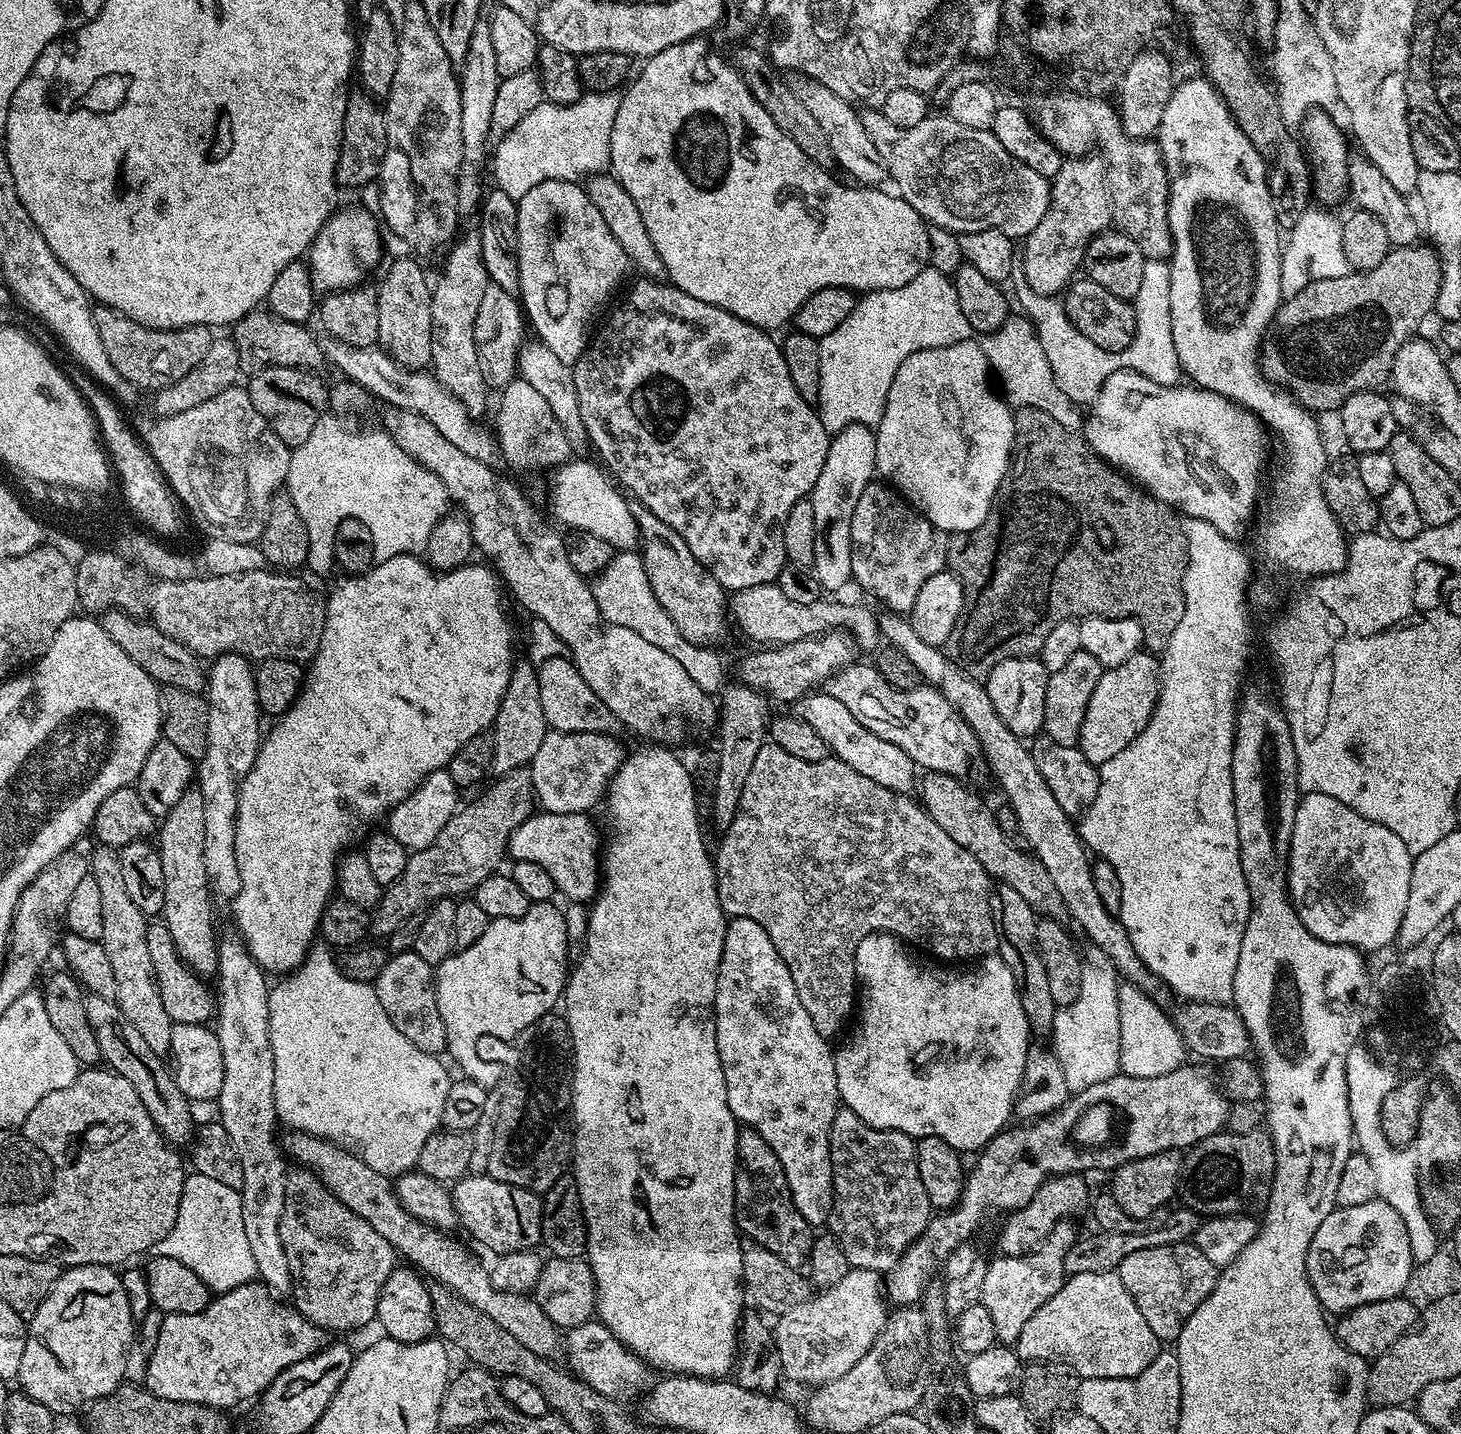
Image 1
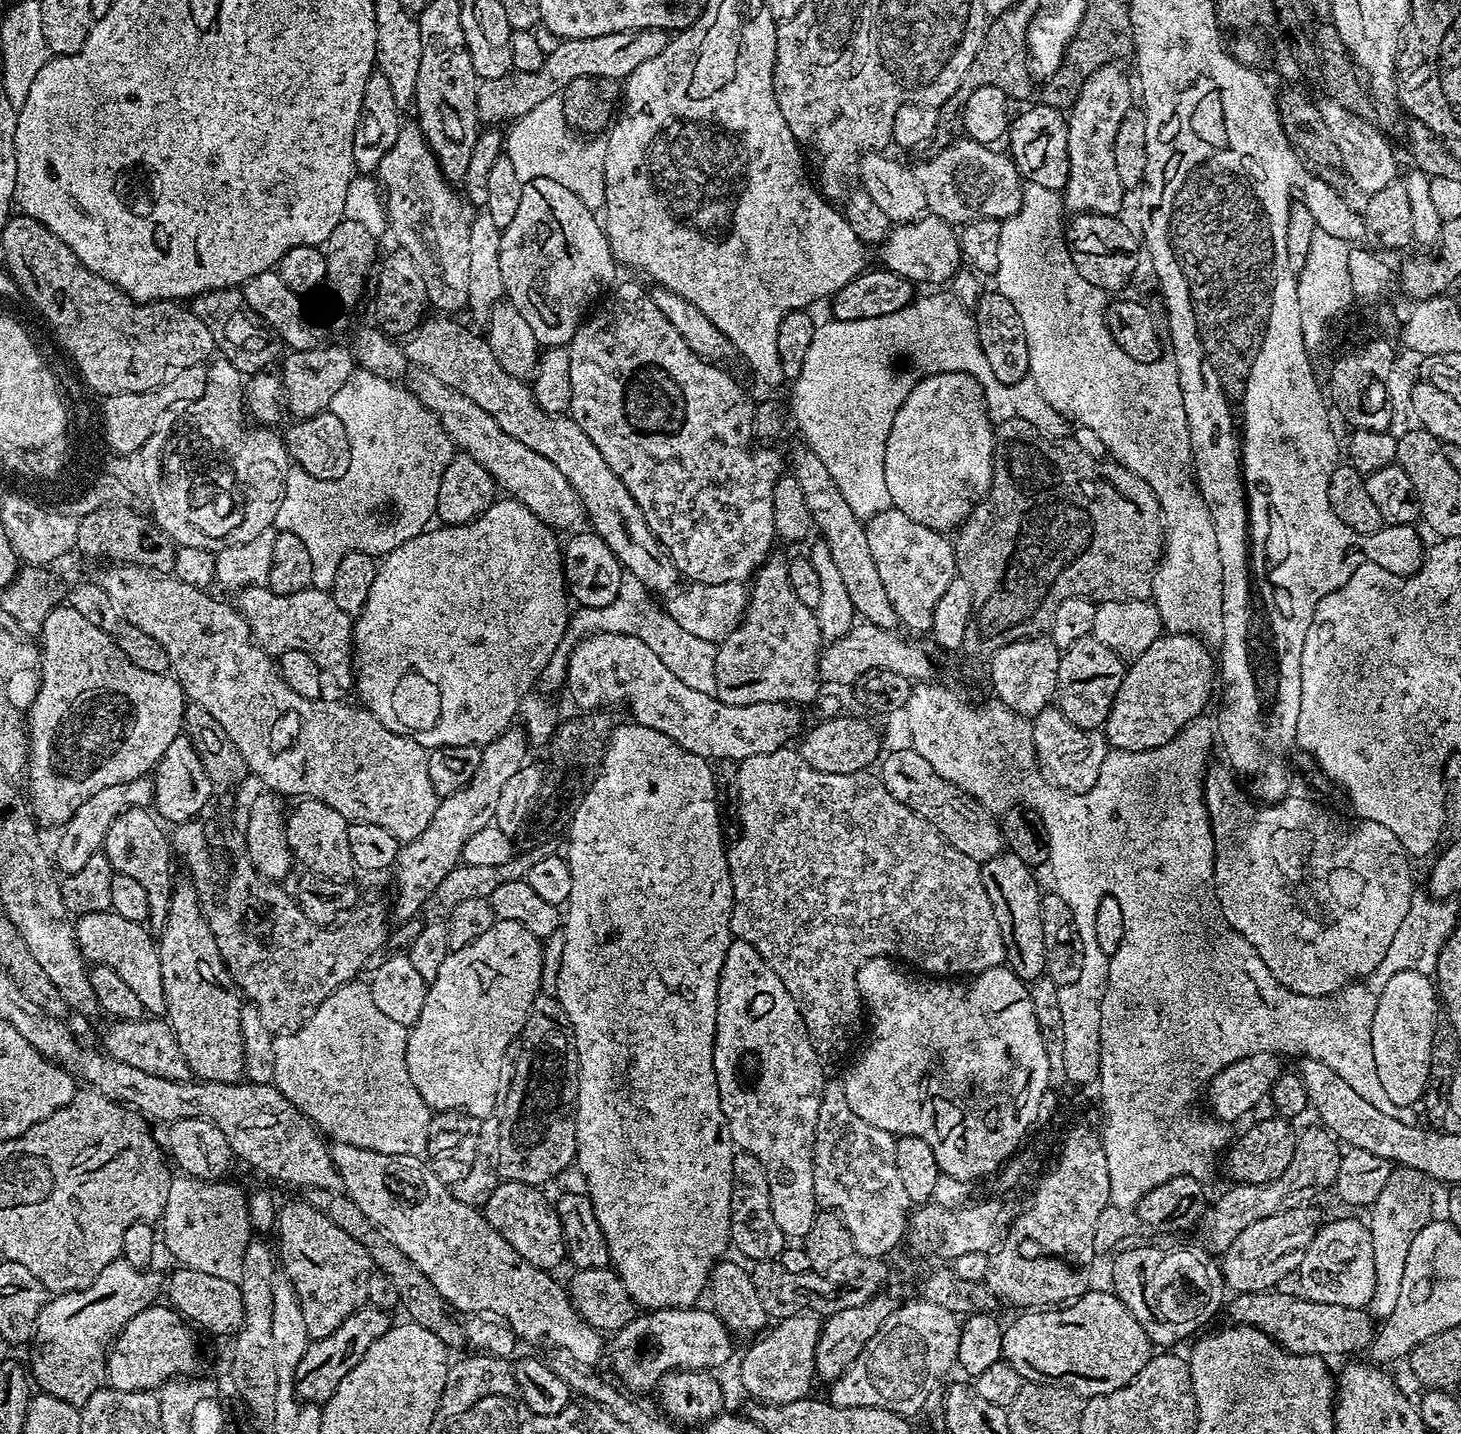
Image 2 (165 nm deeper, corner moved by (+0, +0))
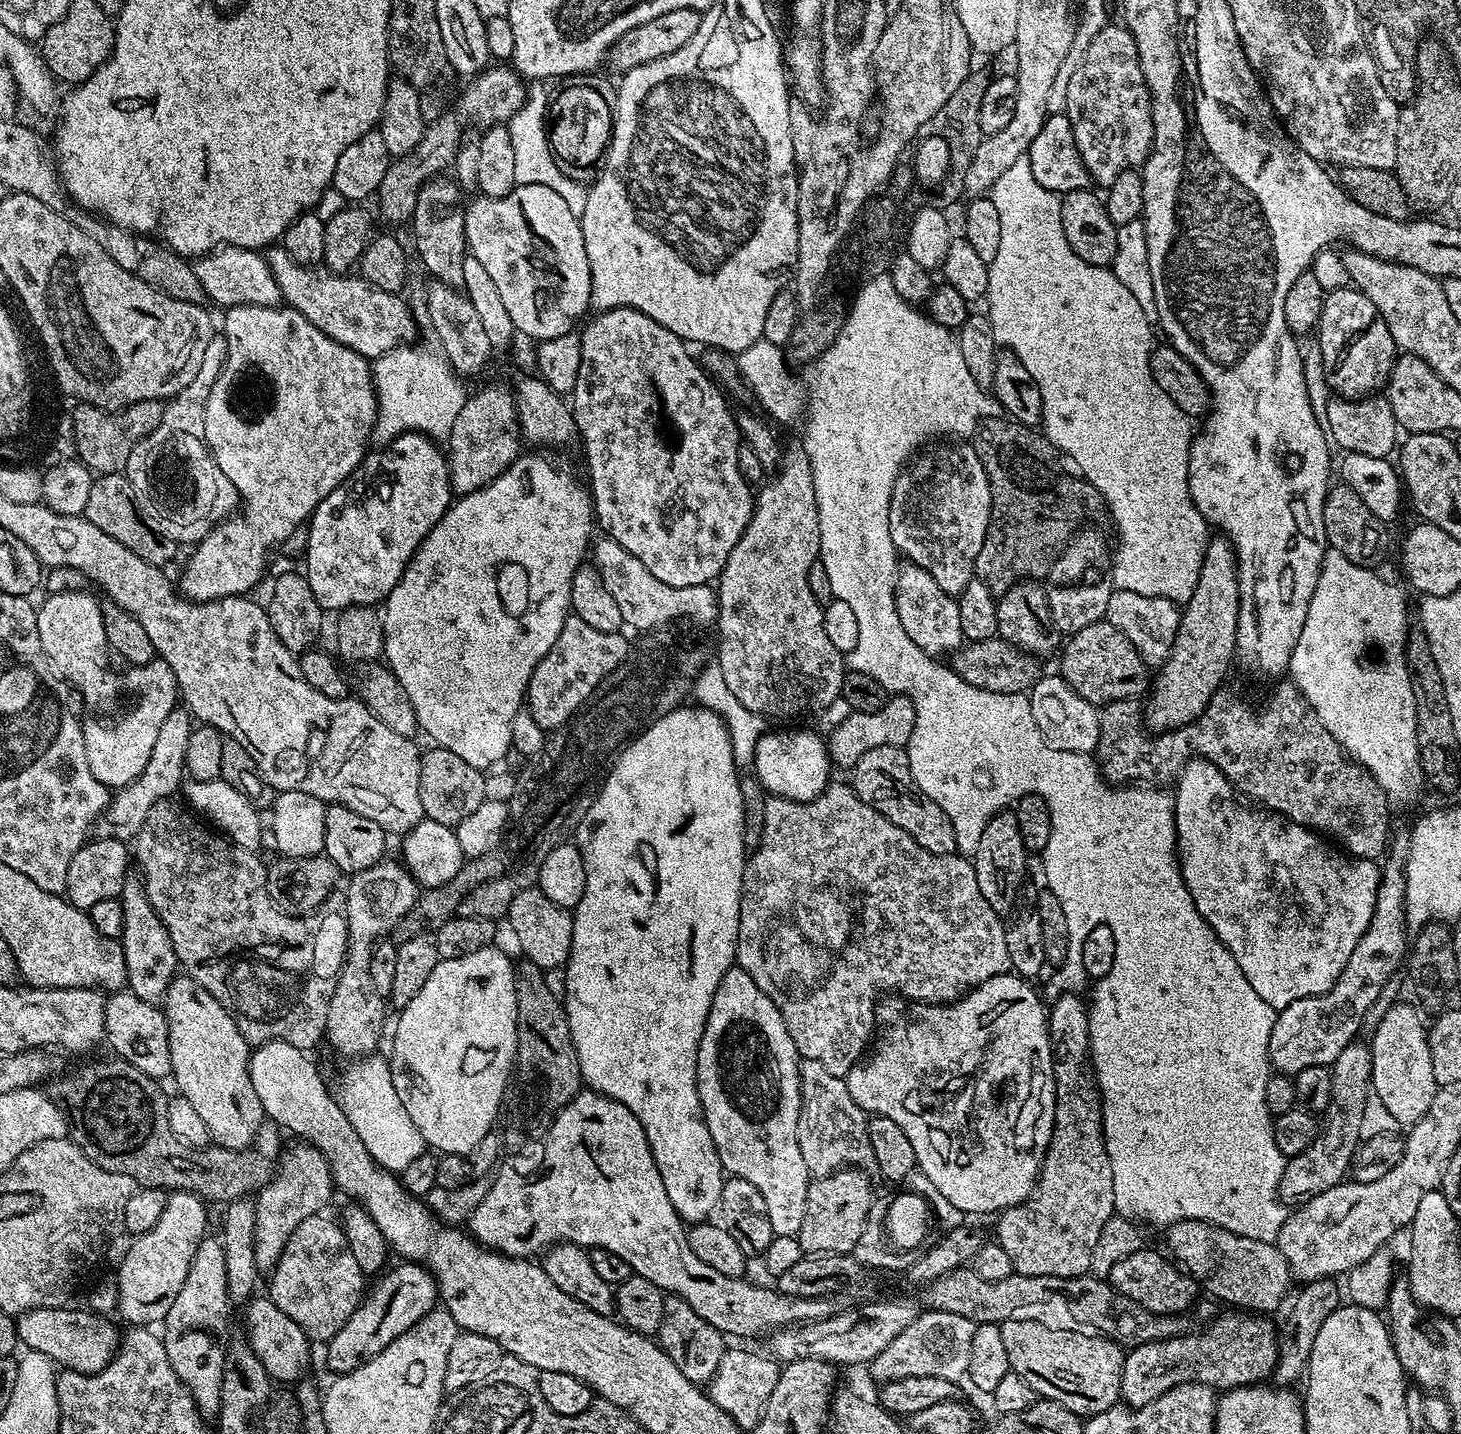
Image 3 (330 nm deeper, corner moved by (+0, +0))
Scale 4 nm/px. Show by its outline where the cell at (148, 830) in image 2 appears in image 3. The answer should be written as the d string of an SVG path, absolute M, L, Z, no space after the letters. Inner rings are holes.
M128 878L118 899L122 906L122 934L119 942L126 958L127 991L142 998L142 1002L159 1005L168 992L170 982L178 975L178 963L170 934L151 906L147 890L139 879Z

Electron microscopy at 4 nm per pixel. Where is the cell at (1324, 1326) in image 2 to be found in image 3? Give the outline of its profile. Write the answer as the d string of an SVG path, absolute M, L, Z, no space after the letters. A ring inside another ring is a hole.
M1228 1310L1209 1328L1133 1347L1124 1357L1120 1395L1127 1407L1141 1408L1179 1384L1205 1384L1213 1390L1242 1388L1267 1381L1280 1357L1278 1328L1264 1314Z

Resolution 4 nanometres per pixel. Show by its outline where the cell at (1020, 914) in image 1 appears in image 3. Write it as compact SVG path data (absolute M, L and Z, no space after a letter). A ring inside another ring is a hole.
M1015 811L997 812L986 822L986 830L982 830L982 838L978 838L978 850L970 859L974 874L978 878L978 890L982 890L982 898L990 902L990 906L1000 917L1011 917L1021 899L1020 887L1024 884L1030 859L1028 848L1022 842L1022 834L1018 830Z

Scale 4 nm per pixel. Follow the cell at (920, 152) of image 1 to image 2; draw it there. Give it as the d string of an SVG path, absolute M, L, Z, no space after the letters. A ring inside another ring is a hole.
M963 139L943 145L941 152L934 153L921 168L915 169L927 211L953 226L965 226L978 219L1007 220L1020 209L1024 193L1015 162L1007 151L995 152L987 143Z

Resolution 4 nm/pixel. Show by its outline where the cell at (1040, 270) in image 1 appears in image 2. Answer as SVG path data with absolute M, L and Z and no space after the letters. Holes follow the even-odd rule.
M1114 63L1094 70L1067 113L1070 172L1062 193L1062 204L1069 213L1097 212L1117 217L1122 209L1126 189L1114 166L1114 138L1124 116L1134 108L1134 84L1128 81L1120 67L1119 63Z

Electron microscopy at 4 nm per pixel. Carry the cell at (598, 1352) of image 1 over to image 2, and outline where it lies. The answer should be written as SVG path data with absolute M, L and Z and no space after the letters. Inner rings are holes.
M700 1307L645 1311L611 1337L610 1356L612 1352L615 1379L629 1393L648 1392L652 1387L653 1391L668 1372L679 1372L681 1368L717 1370L731 1358L733 1333L715 1311Z

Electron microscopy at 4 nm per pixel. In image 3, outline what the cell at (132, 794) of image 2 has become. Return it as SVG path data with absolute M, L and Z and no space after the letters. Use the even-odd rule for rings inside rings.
M177 708L162 722L157 735L157 741L151 750L146 770L134 783L119 789L112 797L100 819L96 823L96 832L99 837L114 838L121 841L131 841L140 832L152 806L158 801L171 799L180 786L183 785L186 773L184 770L186 745L189 742L194 724L191 713L187 709Z

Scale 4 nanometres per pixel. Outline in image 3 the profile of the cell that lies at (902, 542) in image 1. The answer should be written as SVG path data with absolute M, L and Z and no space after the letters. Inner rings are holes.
M905 563L897 571L894 602L898 610L898 622L902 622L902 630L910 634L910 639L926 655L944 658L957 652L965 643L957 597L946 594L946 590L942 590L938 582L934 582L934 577L922 570L922 566Z

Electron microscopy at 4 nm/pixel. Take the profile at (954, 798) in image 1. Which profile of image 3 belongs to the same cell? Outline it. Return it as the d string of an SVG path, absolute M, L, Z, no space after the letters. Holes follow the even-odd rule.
M878 746L862 754L850 774L850 783L867 805L872 805L896 826L906 830L923 849L932 854L953 855L957 839L953 823L932 798L922 794L909 770L909 756L904 748Z

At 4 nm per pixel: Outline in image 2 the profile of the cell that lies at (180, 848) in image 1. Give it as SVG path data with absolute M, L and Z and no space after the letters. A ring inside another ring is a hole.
M192 882L177 883L173 887L170 910L158 936L158 947L166 1019L192 1076L210 1082L237 1083L244 1076L240 1029L242 996L219 953L204 916L204 906Z

